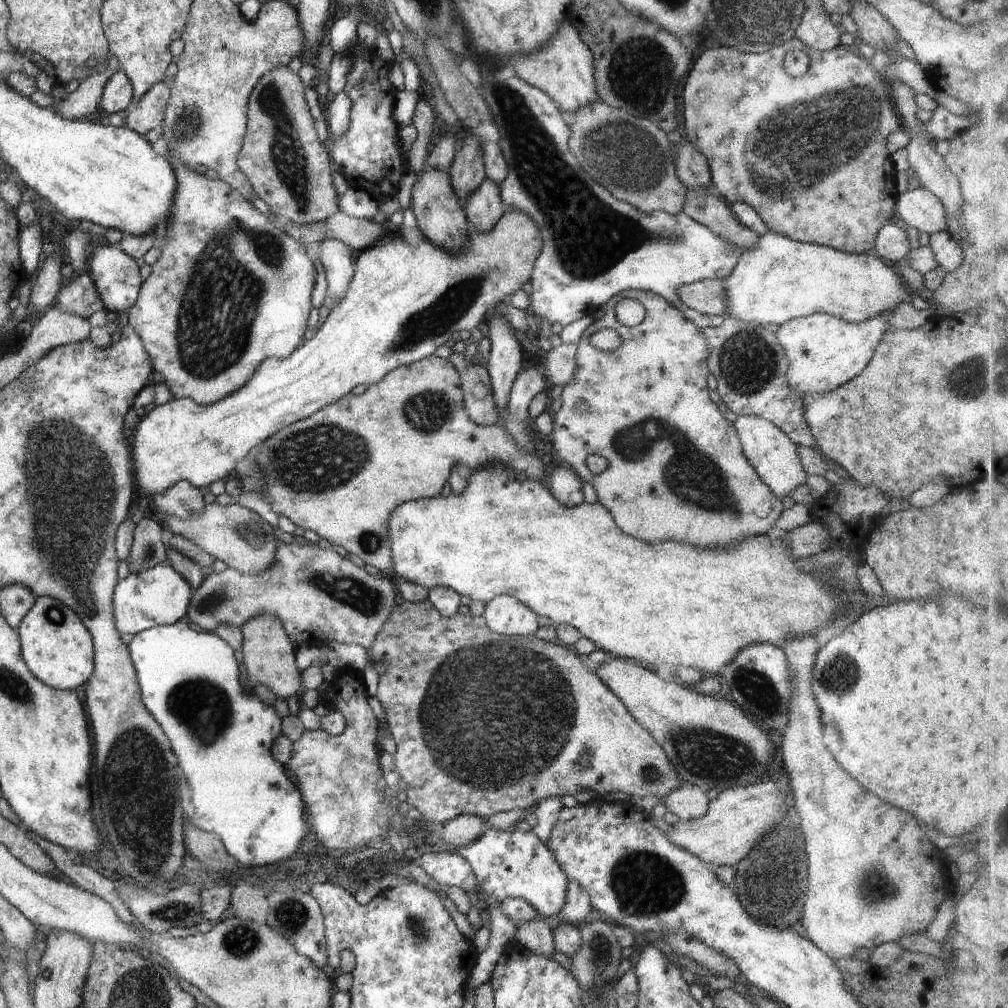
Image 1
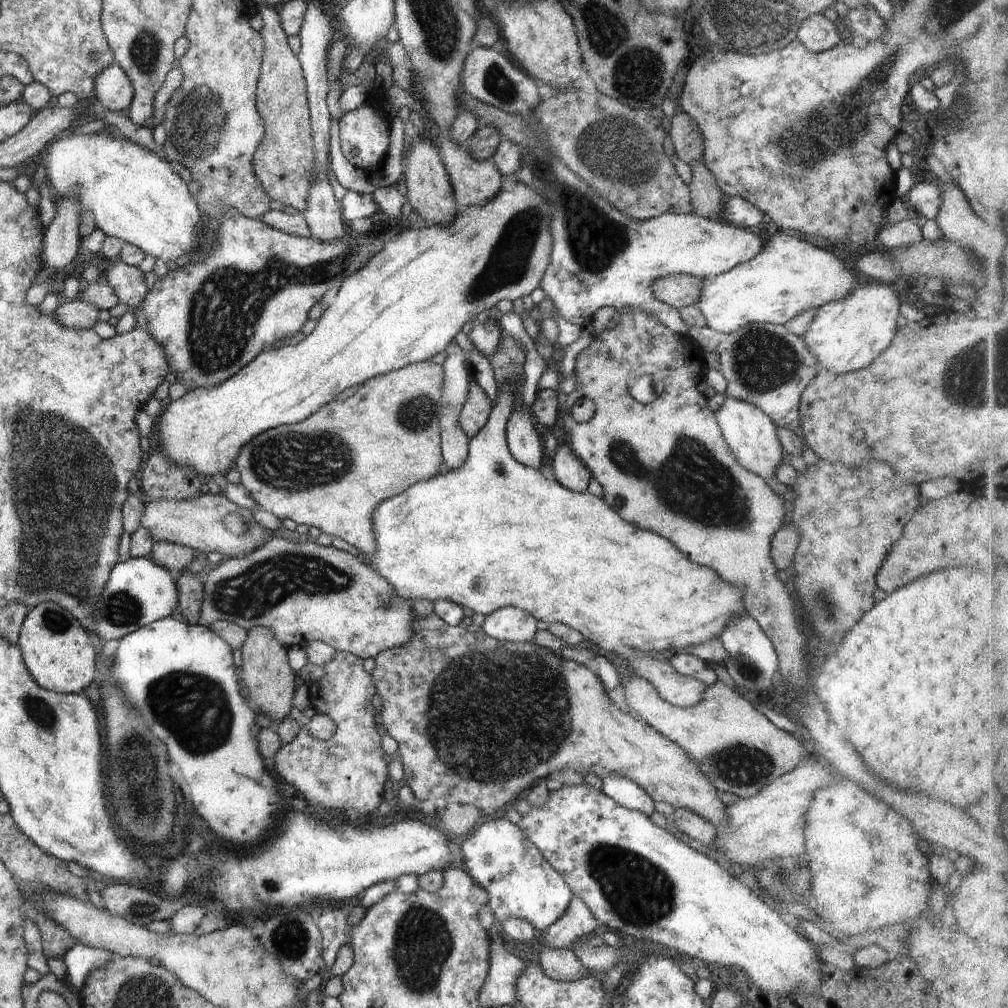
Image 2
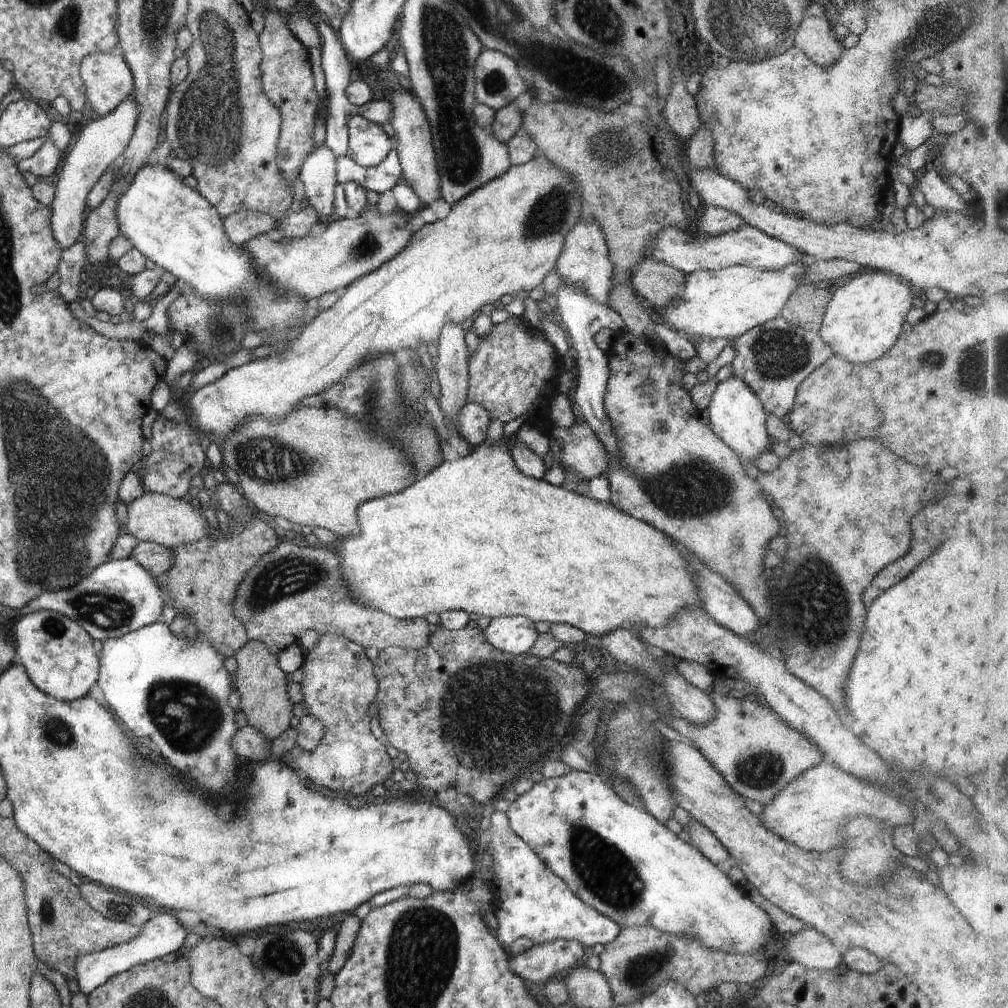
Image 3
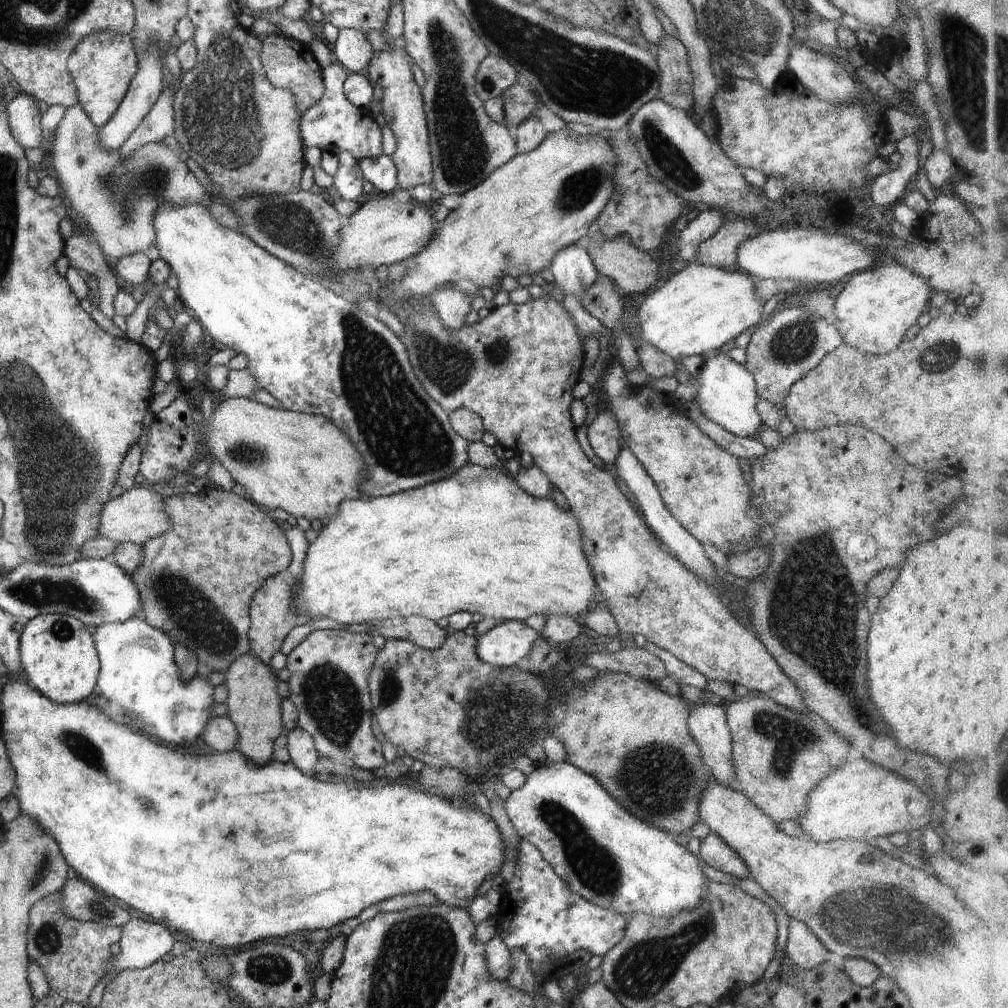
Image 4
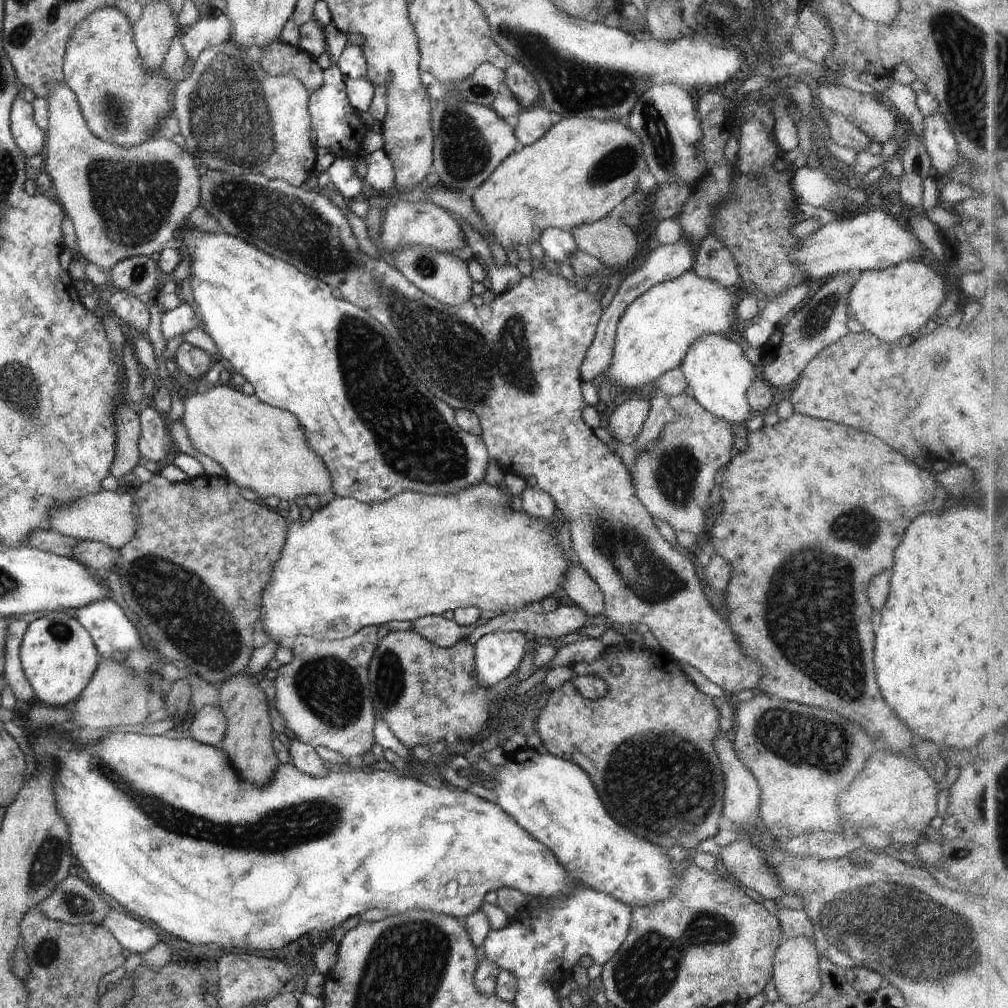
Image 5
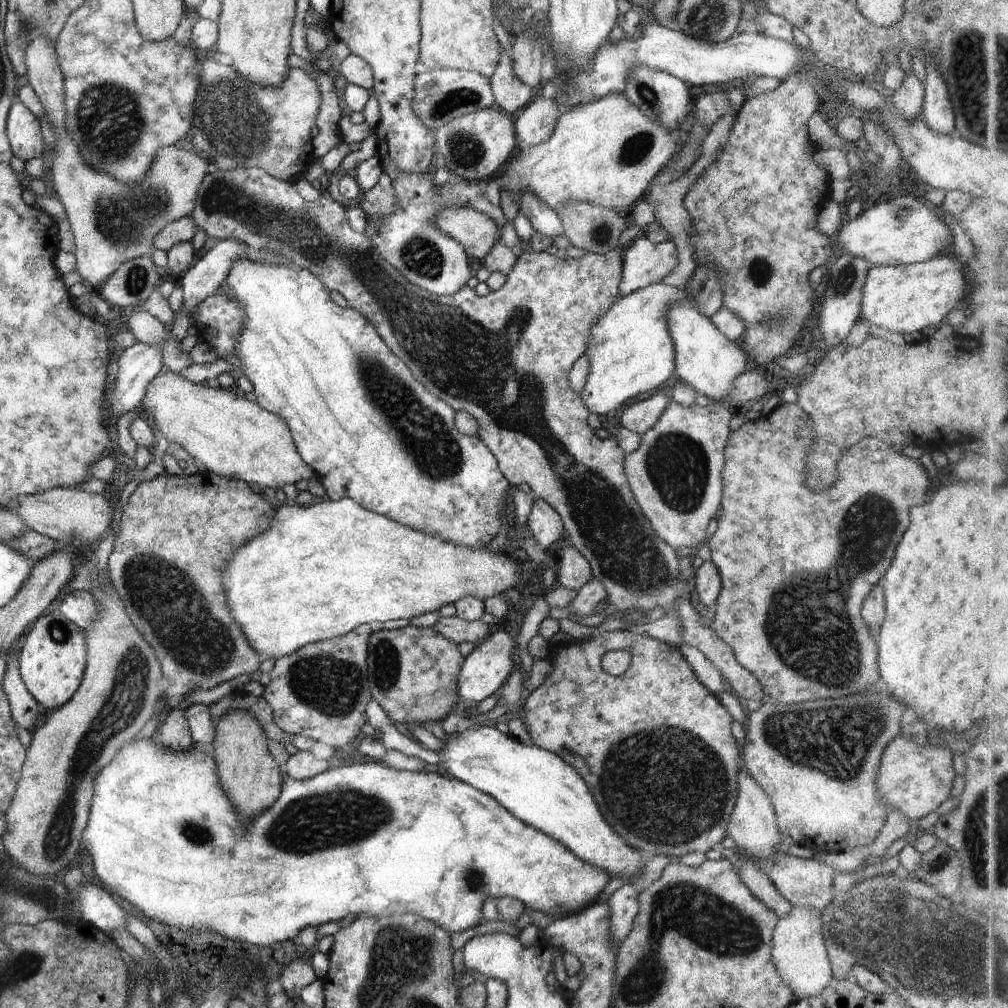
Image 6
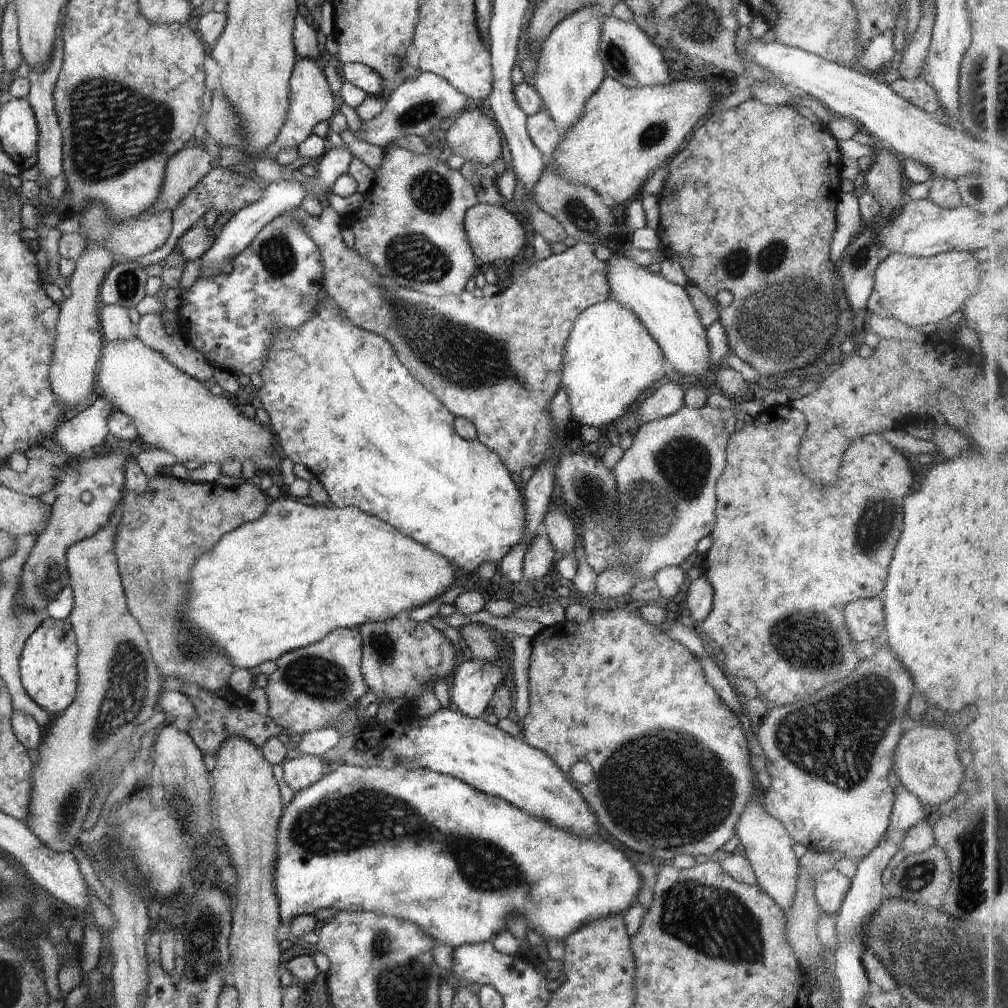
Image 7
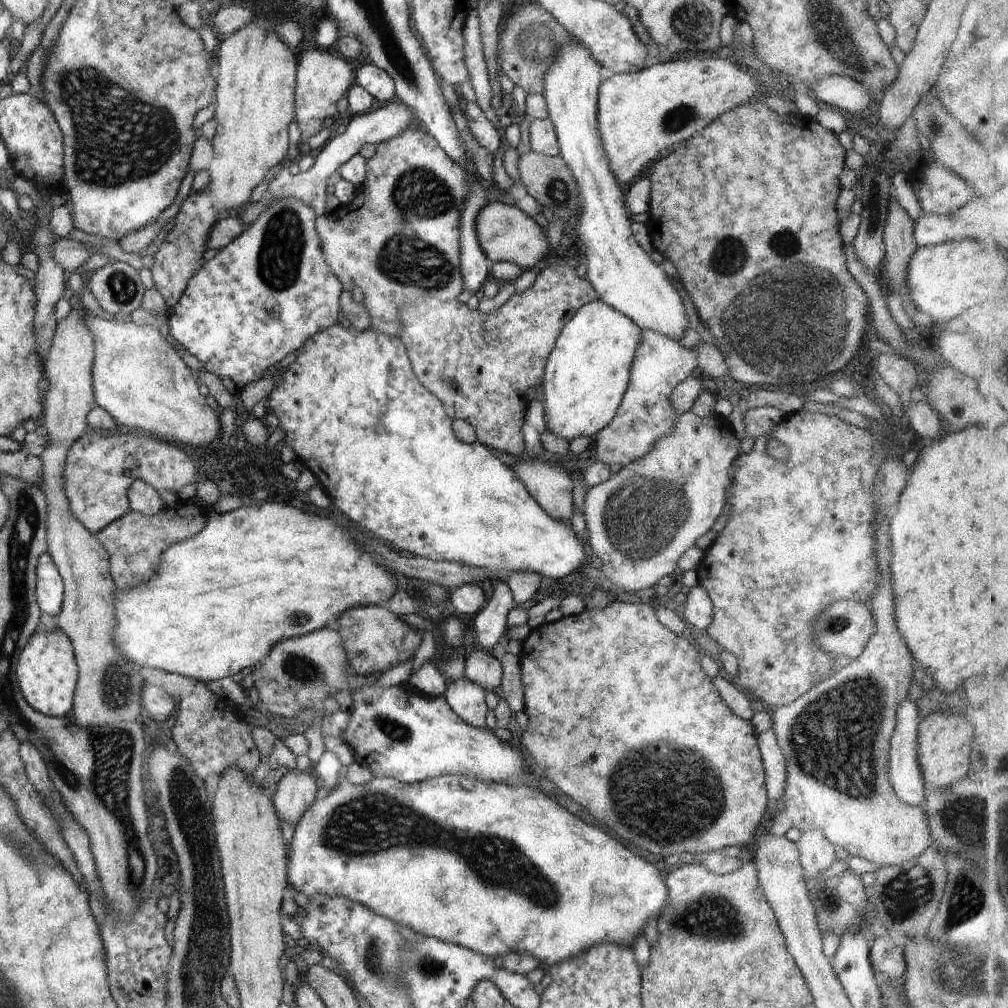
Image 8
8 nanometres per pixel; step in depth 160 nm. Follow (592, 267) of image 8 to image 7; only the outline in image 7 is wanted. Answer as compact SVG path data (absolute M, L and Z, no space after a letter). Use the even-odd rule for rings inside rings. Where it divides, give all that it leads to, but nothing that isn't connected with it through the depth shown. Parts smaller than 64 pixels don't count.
M586 5L566 15L541 42L536 58L534 88L543 100L544 110L555 120L560 130L572 126L580 118L581 110L587 98L598 90L600 83L607 77L602 59L600 58L600 39L603 33L605 9L598 5ZM614 256L606 262L609 264L607 275L612 299L634 311L658 341L665 360L673 371L699 379L706 372L715 370L716 366L711 366L707 330L697 317L698 313L694 310L688 293L681 286L672 284L660 274L652 274L648 268L638 266L622 256Z

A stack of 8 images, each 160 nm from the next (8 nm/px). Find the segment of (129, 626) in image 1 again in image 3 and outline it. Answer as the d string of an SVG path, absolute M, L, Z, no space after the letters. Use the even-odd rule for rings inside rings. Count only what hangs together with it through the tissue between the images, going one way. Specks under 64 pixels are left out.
M130 557L101 564L73 587L43 592L27 606L32 611L59 612L77 622L93 640L104 643L162 619L166 599L156 578L140 566L134 557Z

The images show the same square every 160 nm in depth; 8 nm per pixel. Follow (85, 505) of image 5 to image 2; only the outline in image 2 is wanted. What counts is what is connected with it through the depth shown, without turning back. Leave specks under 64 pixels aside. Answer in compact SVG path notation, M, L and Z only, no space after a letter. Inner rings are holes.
M207 491L191 501L152 500L145 505L140 522L156 541L176 543L205 554L219 552L224 559L247 556L271 538L268 529L256 522L251 510L234 504L224 495Z

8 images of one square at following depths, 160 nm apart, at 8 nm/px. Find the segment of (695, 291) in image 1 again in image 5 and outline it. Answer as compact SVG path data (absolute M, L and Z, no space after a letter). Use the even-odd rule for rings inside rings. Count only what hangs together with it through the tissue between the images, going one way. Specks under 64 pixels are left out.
M604 217L602 220L580 225L570 231L574 237L577 247L586 254L593 256L603 265L610 268L624 268L641 247L643 240L629 227L626 226L620 219L612 219Z

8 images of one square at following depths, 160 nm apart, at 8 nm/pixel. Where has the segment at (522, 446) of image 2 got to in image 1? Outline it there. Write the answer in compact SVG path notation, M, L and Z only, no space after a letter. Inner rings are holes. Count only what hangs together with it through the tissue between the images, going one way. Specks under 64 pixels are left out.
M538 366L520 369L510 389L509 405L513 416L506 418L502 424L512 433L517 443L529 451L536 450L521 426L522 422L533 423L529 418L528 407L536 394L544 390L549 390L549 385Z

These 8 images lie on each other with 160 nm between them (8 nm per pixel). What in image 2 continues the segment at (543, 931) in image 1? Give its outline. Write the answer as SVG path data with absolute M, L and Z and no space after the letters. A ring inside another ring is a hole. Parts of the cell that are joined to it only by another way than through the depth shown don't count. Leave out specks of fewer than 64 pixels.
M544 947L539 954L538 963L551 979L557 981L586 977L585 966L567 948Z

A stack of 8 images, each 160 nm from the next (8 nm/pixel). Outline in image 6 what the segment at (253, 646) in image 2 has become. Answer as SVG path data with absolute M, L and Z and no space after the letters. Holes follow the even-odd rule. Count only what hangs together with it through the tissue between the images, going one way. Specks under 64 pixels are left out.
M230 709L215 723L213 759L221 785L243 821L255 819L276 802L282 790L280 765L267 747L267 736L257 718L242 709Z

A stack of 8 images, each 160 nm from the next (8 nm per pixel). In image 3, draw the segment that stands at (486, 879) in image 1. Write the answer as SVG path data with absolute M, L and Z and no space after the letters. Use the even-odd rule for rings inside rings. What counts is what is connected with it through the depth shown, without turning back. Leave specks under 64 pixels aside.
M495 810L490 826L480 829L472 842L477 853L490 852L492 856L494 874L489 882L494 896L491 908L498 919L498 928L493 933L505 948L522 937L536 945L558 939L579 942L583 948L607 945L621 931L622 927L611 918L584 904L528 844L512 832L506 813Z

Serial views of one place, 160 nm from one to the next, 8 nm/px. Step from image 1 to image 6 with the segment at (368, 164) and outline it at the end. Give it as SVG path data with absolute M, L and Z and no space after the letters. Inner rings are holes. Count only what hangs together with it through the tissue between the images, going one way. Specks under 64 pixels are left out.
M317 72L314 80L320 89L321 103L316 117L318 135L311 139L315 157L323 157L343 142L338 121L343 116L338 105L335 78L324 72Z

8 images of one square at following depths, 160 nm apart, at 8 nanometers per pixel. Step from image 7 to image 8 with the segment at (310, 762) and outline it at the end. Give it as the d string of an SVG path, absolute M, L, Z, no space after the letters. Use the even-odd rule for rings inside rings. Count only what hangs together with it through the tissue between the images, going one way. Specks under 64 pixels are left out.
M291 769L276 784L272 802L282 820L296 824L302 813L315 801L319 782L311 769Z

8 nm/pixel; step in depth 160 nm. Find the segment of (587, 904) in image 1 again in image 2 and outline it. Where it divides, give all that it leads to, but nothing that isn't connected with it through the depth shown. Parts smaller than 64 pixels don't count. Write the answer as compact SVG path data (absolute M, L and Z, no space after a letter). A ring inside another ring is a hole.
M574 895L568 910L547 928L536 945L540 943L545 947L570 949L582 936L588 938L601 929L602 924L590 912L584 901Z

